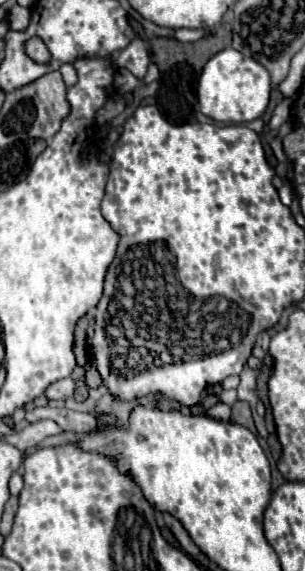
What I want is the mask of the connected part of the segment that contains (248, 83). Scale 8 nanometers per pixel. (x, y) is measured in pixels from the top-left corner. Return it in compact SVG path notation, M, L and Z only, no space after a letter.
M234 47L218 51L204 65L198 83L198 103L200 111L218 123L248 123L258 119L270 101L270 73L252 57L242 55Z

